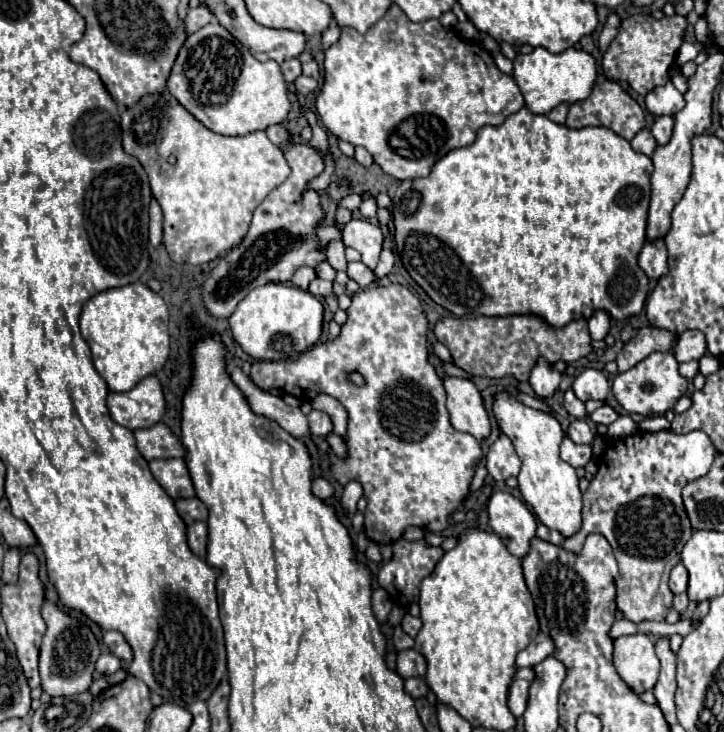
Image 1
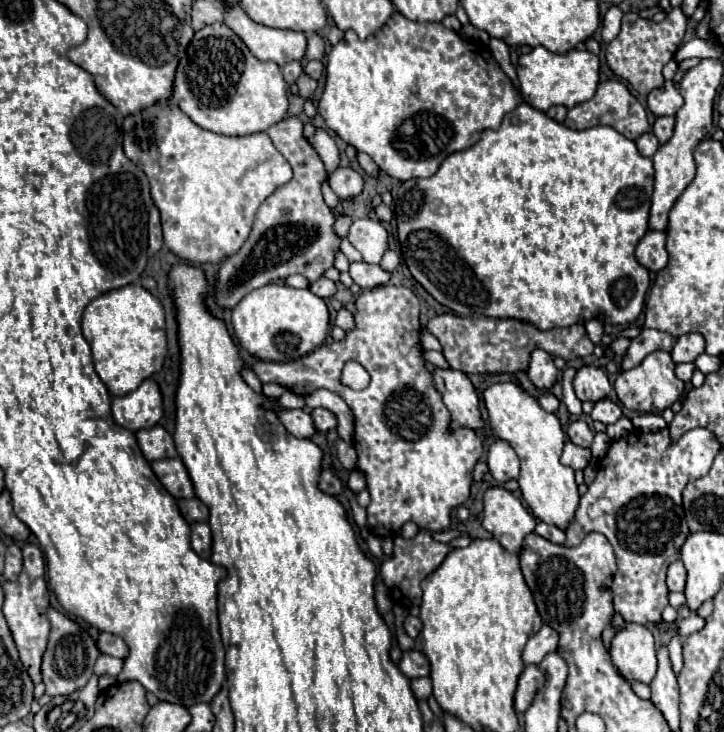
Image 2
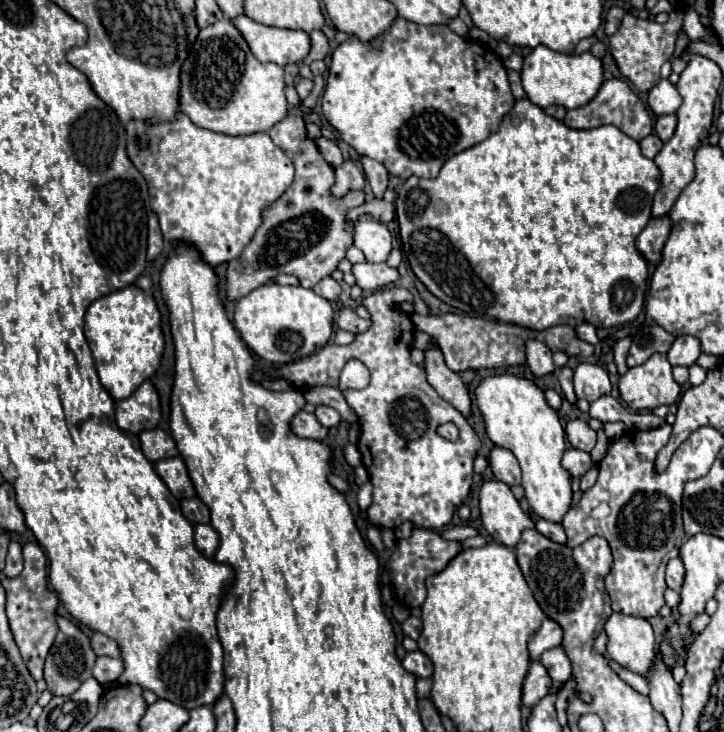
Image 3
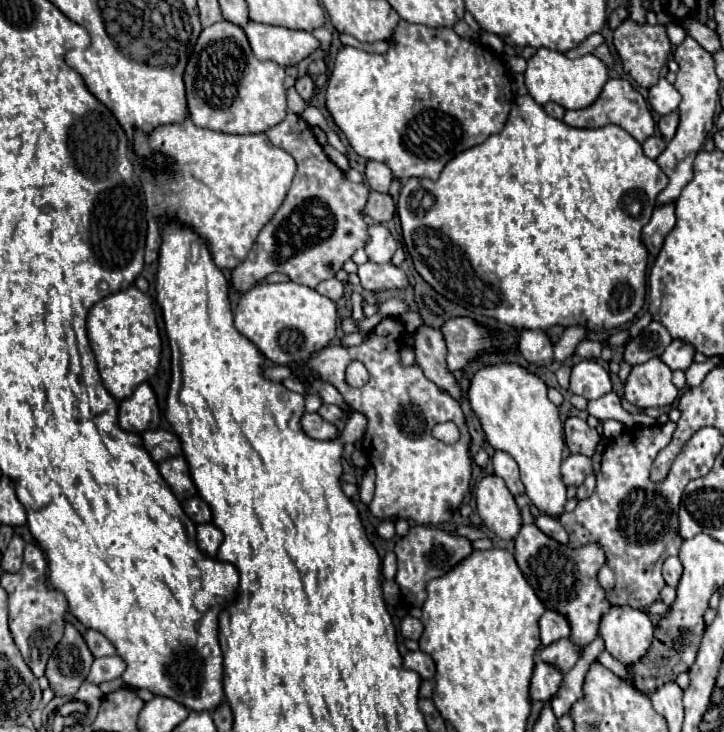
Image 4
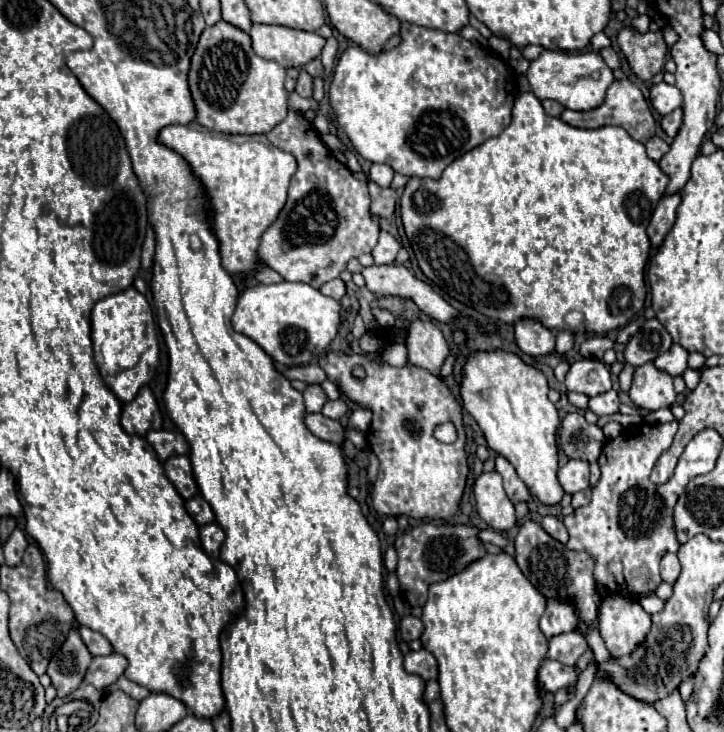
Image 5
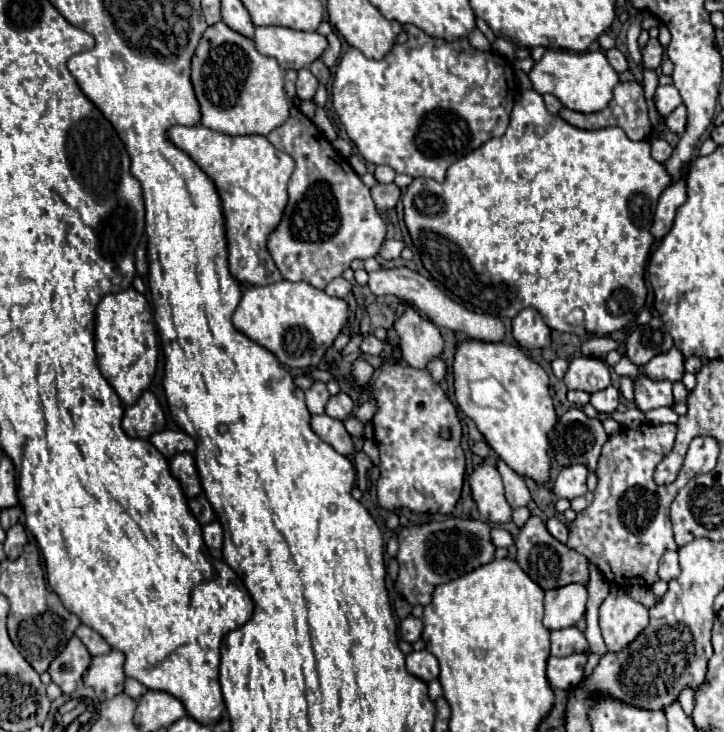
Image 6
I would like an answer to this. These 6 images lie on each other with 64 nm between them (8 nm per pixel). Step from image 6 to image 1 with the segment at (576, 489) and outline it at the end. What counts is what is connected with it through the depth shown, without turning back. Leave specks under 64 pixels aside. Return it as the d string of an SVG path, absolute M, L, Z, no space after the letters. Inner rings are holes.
M568 436L562 440L562 448L560 448L562 460L568 462L570 466L578 468L578 466L586 466L586 462L592 458L592 446L588 444L576 444L572 442Z

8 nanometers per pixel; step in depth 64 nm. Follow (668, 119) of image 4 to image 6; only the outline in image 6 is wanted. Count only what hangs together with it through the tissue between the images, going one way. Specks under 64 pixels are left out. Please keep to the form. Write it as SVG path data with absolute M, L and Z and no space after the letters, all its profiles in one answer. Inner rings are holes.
M678 106L666 120L664 120L666 128L672 132L672 134L682 134L684 128L686 128L686 108L684 106Z

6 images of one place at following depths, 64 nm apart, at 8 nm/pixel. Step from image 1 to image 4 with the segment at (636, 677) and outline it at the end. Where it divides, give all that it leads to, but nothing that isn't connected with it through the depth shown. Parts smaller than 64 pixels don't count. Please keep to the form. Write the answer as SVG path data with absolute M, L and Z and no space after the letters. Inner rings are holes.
M612 606L600 622L600 636L618 662L632 666L646 656L654 638L654 624L646 612Z

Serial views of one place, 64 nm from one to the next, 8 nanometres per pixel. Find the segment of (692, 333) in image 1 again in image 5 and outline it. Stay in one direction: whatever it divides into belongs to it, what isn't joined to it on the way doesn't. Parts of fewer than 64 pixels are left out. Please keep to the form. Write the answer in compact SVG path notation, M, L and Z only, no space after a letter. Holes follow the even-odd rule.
M672 344L670 350L666 350L654 360L654 364L656 368L666 370L670 376L684 374L684 370L688 368L688 350L684 350L680 344Z

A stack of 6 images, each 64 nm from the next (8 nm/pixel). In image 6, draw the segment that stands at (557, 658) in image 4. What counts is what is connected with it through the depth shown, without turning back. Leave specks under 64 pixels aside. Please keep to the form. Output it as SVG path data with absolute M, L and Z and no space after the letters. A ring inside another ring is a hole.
M576 626L552 632L550 642L552 642L552 654L550 656L564 658L564 656L570 656L570 654L588 652L588 642L584 638L584 632L578 630Z

